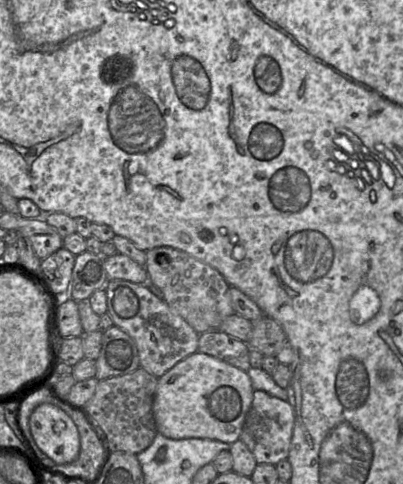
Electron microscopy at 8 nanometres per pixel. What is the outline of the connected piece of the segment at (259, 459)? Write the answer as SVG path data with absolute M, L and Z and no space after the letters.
M255 390L239 439L253 454L257 464L276 465L288 457L294 423L295 412L287 400L281 400L263 390Z

